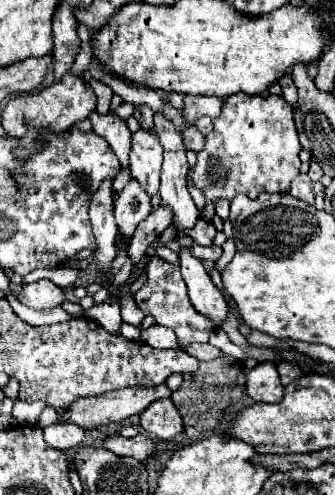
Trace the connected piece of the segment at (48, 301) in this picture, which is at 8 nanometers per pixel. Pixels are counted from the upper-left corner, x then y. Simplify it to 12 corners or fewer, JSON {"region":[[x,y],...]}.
{"region":[[49,279],[23,285],[17,299],[33,309],[59,307],[61,287]]}

